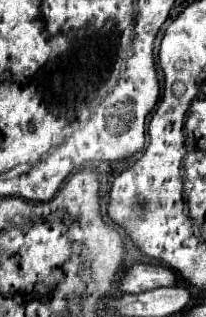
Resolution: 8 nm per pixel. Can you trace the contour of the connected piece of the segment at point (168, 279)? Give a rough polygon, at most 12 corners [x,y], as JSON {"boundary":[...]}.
{"boundary":[[138,263],[120,277],[124,293],[174,287],[176,273]]}

